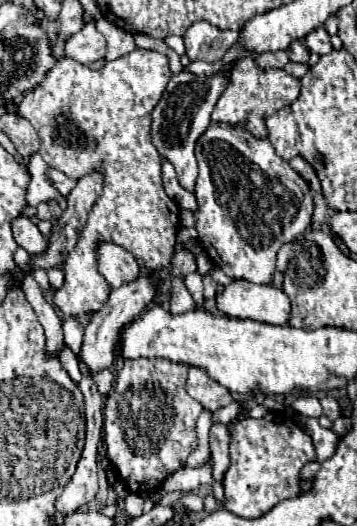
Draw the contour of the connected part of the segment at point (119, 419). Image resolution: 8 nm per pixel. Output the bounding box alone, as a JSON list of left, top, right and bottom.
[104,358,204,494]

